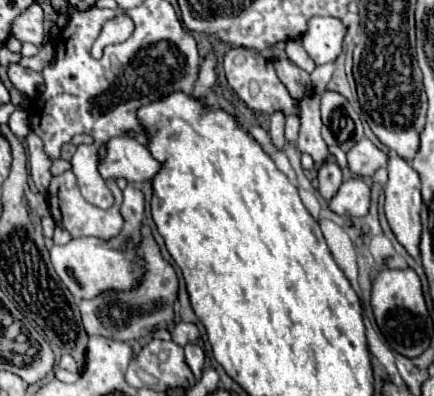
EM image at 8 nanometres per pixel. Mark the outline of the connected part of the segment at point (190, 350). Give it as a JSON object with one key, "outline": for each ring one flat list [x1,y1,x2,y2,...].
{"outline":[[185,345,185,359,187,359,187,365,191,367,191,371,195,373,195,379,201,379,201,369,203,369,203,363,205,363,205,353,199,345]]}

